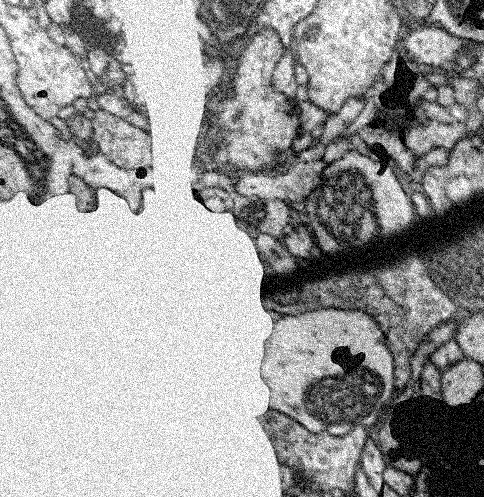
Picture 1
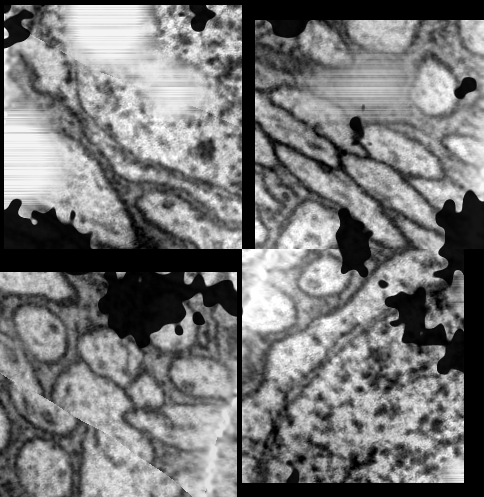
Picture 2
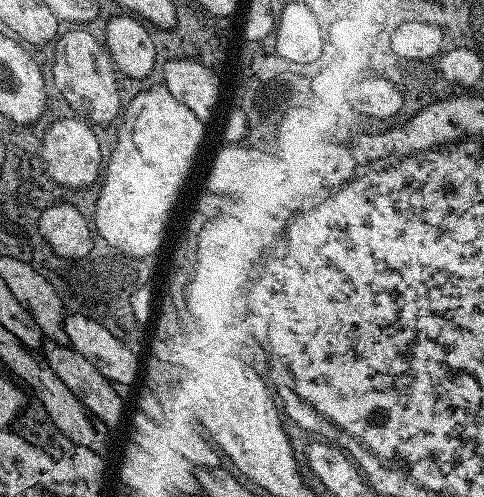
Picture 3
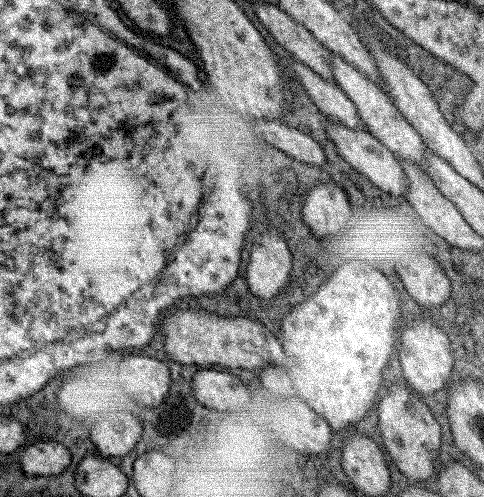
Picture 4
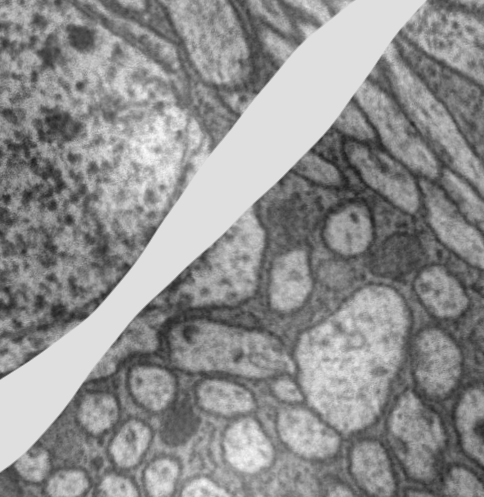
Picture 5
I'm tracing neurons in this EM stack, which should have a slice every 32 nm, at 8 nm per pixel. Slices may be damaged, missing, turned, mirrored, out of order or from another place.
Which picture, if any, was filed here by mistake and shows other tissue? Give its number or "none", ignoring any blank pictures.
1

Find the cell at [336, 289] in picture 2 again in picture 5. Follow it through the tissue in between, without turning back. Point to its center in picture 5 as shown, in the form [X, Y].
[99, 414]

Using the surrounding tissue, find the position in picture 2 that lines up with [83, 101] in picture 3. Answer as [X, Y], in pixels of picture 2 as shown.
[46, 420]

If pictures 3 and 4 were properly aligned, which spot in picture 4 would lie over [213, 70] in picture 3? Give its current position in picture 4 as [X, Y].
[286, 449]

